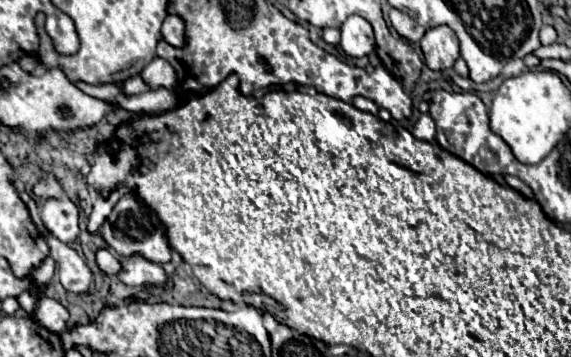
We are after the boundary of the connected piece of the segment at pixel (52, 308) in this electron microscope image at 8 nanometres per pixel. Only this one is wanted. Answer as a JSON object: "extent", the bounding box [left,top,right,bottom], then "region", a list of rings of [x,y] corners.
{"extent":[32,296,68,334],"region":[[[40,296],[40,300],[38,300],[38,308],[34,310],[32,318],[34,318],[38,324],[42,324],[44,328],[48,328],[48,330],[60,334],[60,332],[66,328],[68,310],[66,310],[60,302]]]}

